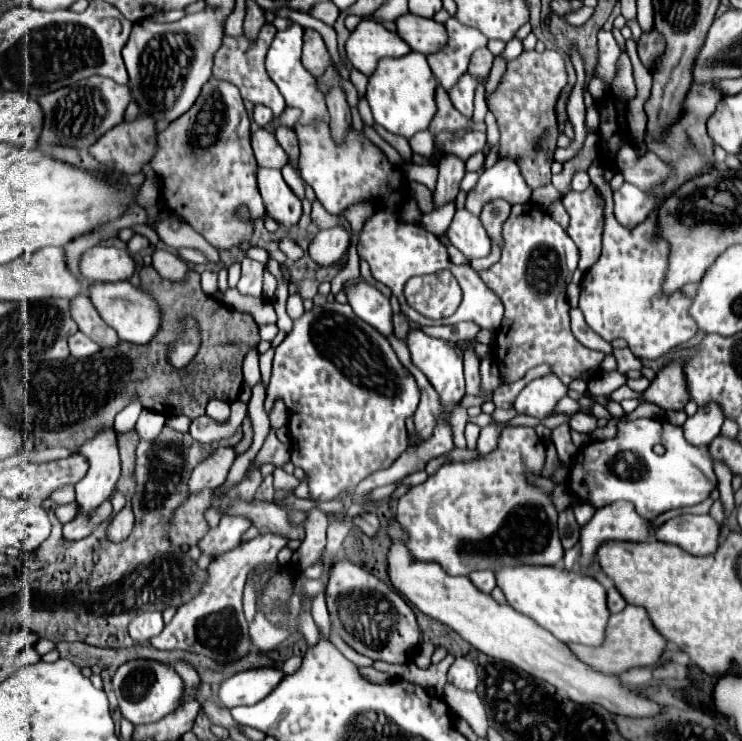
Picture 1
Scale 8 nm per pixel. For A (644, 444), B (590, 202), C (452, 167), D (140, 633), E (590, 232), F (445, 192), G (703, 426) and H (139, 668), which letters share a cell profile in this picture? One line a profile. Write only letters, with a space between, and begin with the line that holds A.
A
B E
C F
D
G
H

